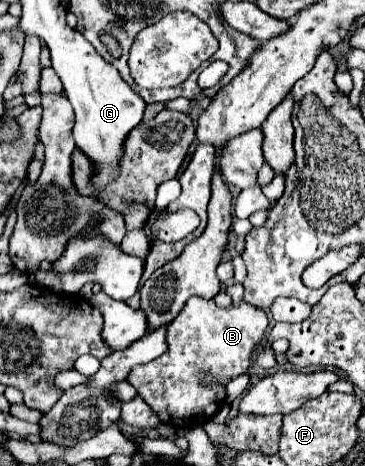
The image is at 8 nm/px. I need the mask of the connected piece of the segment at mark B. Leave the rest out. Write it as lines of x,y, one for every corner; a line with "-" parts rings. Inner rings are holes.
194,295
186,301
186,307
180,311
180,315
168,325
168,351
146,365
134,367
128,375
128,383
138,391
138,395
142,399
146,399
146,403
160,417
162,423
166,423
170,427
204,425
222,407
222,403
226,399
224,385
230,379
248,371
250,355
264,341
266,329
268,329
268,317
266,317
264,309
258,309
250,303
242,303
240,307
230,305
226,309
220,309
220,307
216,307
216,303
212,299
202,299
202,297
-
202,373
210,373
218,381
216,387
204,387

